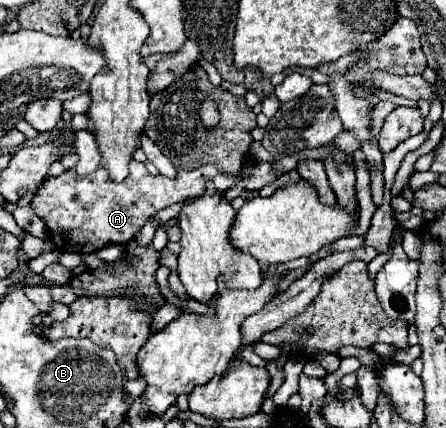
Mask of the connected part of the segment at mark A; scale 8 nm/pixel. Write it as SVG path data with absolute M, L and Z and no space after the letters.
M132 159L130 173L122 183L114 183L114 179L106 175L106 169L102 165L90 175L78 175L74 169L66 169L58 177L48 177L38 187L32 199L32 209L46 223L48 235L60 251L74 251L78 255L84 255L94 253L110 243L126 245L160 209L180 203L188 197L202 195L206 191L204 187L206 179L212 179L214 187L222 193L234 187L244 173L248 173L248 177L244 179L244 189L260 191L264 185L270 185L284 171L276 171L274 163L258 161L254 167L244 169L238 177L228 173L222 175L222 171L218 171L214 165L204 165L194 171L178 171L174 179L166 179L164 175L150 175L144 163Z

